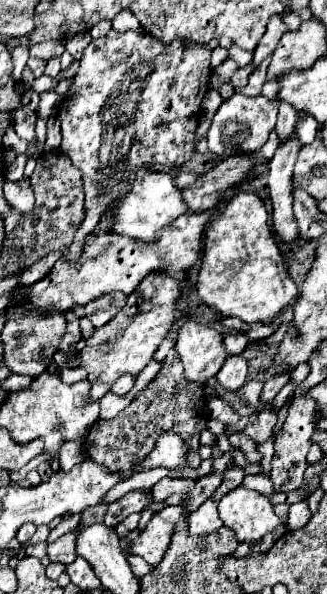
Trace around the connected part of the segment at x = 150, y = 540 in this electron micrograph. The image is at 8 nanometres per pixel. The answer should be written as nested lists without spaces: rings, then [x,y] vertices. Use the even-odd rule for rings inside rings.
[[[167,505],[165,509],[157,511],[145,531],[131,543],[131,553],[143,557],[149,565],[157,565],[169,549],[175,527],[187,515],[189,513],[183,505]]]

